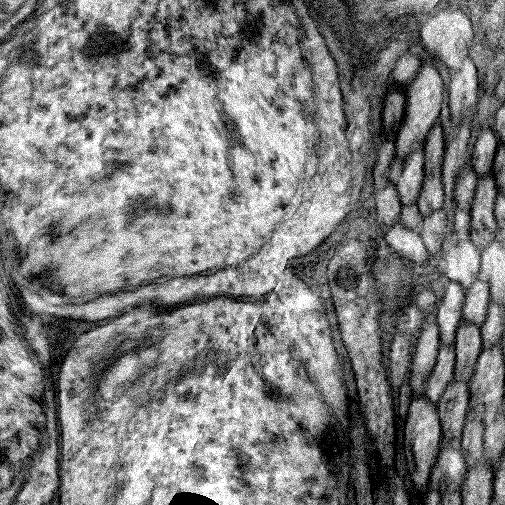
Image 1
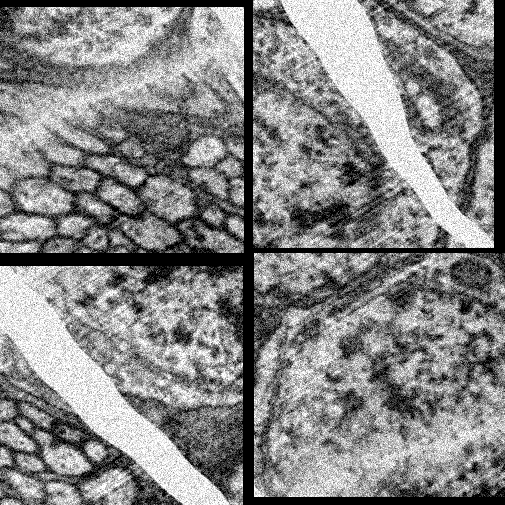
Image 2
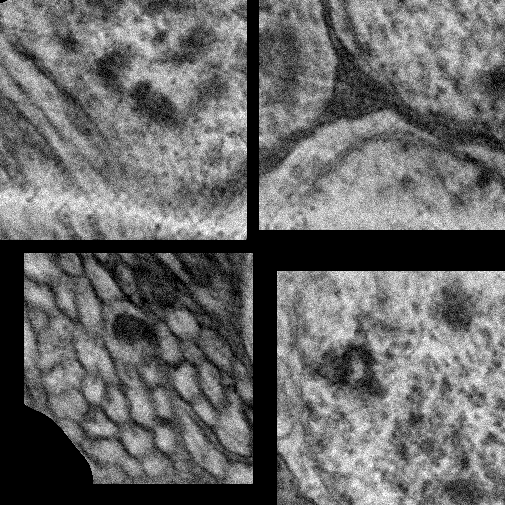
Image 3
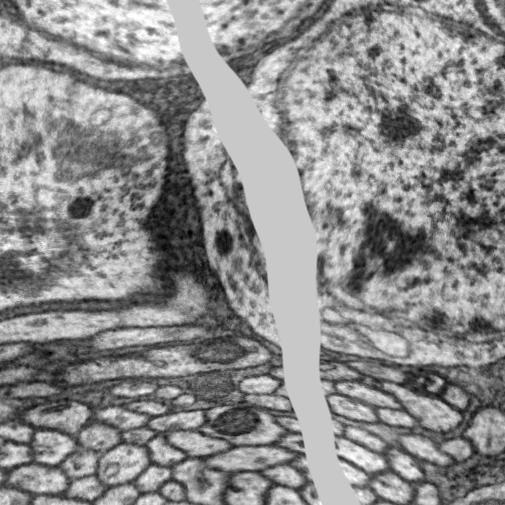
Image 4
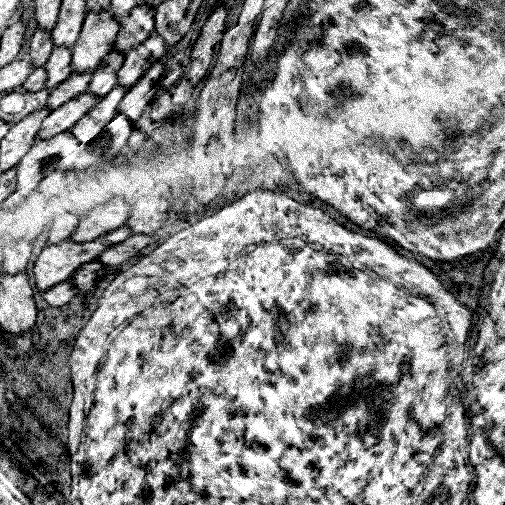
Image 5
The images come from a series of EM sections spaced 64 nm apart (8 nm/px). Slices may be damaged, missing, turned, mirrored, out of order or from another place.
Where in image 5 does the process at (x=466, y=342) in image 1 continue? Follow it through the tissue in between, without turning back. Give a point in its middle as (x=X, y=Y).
(x=103, y=77)

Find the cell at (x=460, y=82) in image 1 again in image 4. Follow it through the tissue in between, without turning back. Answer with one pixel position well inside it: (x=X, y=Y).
(x=459, y=450)

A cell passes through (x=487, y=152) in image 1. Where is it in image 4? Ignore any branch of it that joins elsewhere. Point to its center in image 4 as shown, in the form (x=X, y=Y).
(x=407, y=466)

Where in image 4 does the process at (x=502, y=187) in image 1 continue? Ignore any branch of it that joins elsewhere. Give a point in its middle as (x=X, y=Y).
(x=395, y=489)

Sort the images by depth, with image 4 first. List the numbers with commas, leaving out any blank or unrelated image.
4, 3, 5, 2, 1

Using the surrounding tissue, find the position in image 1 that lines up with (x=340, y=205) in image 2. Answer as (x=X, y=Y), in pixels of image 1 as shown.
(x=248, y=357)

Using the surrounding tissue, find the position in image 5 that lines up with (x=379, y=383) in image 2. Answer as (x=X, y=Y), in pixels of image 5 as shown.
(x=361, y=387)

